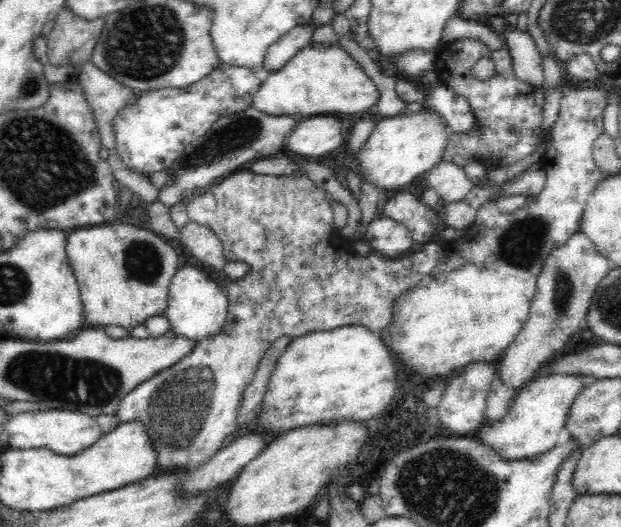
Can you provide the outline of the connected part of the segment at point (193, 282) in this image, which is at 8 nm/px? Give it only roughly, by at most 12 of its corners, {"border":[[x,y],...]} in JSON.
{"border":[[178,268],[169,286],[174,334],[197,342],[221,332],[225,292],[205,272]]}

